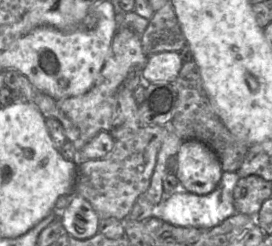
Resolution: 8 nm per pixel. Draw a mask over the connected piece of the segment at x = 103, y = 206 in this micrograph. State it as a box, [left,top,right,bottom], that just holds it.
[74,126,169,221]

